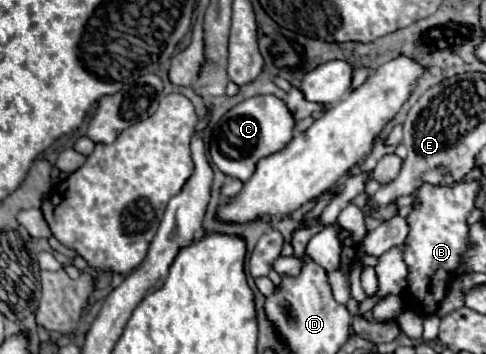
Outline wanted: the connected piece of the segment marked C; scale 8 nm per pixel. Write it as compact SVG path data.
M272 94L252 96L232 110L228 110L222 120L212 130L210 138L210 156L214 164L228 176L248 180L260 158L280 152L294 136L294 118L284 100Z

